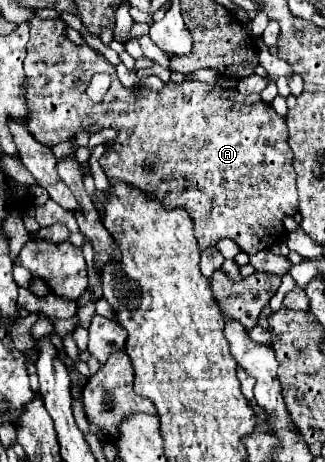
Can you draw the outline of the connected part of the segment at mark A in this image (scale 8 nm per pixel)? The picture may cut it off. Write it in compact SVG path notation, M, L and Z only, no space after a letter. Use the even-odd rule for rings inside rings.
M30 19L30 41L28 55L24 59L26 73L26 103L28 117L26 129L40 141L42 145L54 145L66 141L80 133L82 129L90 129L92 133L102 127L118 127L120 135L116 141L110 141L108 153L100 159L108 177L132 181L134 187L144 189L158 195L158 199L170 207L186 207L194 225L196 239L200 251L216 245L222 237L234 239L242 251L248 255L258 253L274 243L282 241L284 225L282 219L286 215L294 215L298 209L298 193L296 193L296 171L292 169L292 149L288 149L288 129L284 117L276 115L276 111L260 99L260 95L240 95L234 89L224 89L220 85L208 85L200 81L184 81L184 83L166 83L162 91L150 91L142 87L126 89L118 77L116 69L88 45L74 45L66 37L68 25L62 19ZM94 73L112 75L112 85L106 91L106 99L94 103L86 95L86 87Z

